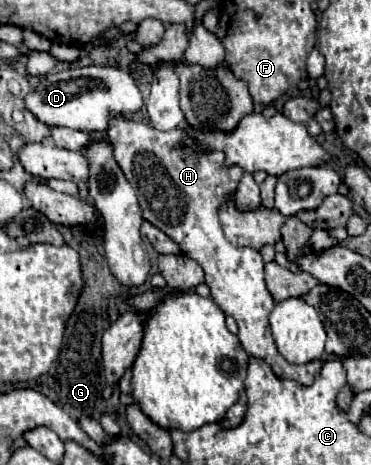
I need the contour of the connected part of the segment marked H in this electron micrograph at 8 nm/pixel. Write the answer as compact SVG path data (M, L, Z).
M110 116L102 140L112 146L114 160L136 190L144 220L168 234L186 256L194 258L204 268L212 300L226 316L232 316L238 322L238 338L244 350L252 358L264 360L276 378L310 386L324 366L324 360L296 366L278 354L268 324L274 300L264 284L262 256L252 248L232 246L218 220L220 204L236 190L244 170L240 166L224 166L224 152L220 150L202 150L198 142L186 134L184 126L162 132L150 124L134 122L124 116Z

